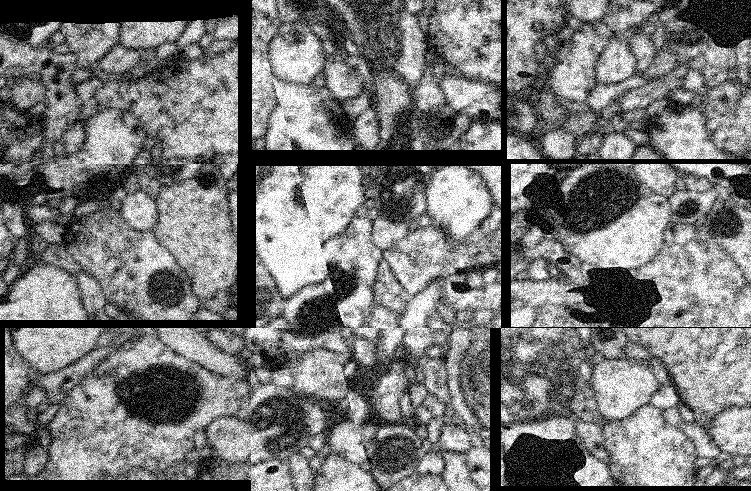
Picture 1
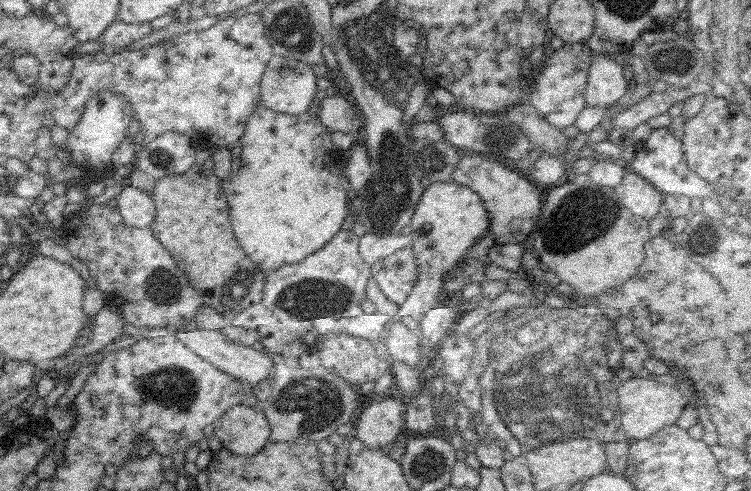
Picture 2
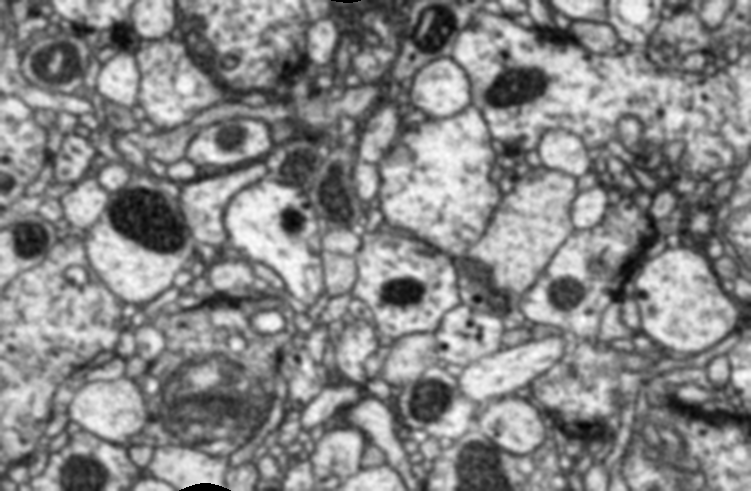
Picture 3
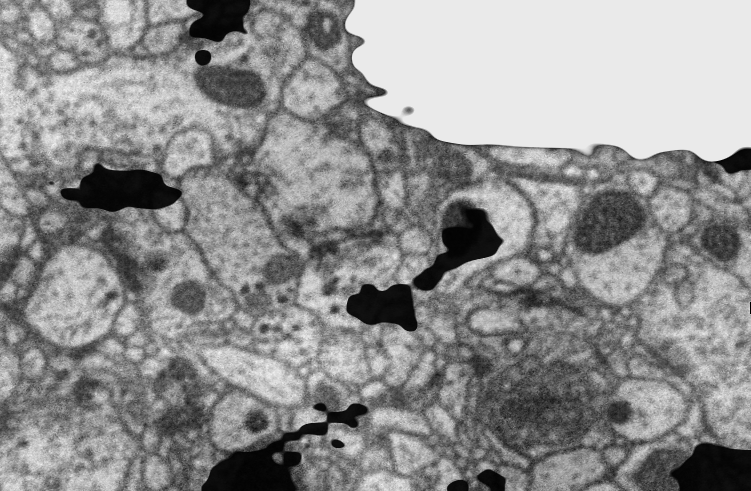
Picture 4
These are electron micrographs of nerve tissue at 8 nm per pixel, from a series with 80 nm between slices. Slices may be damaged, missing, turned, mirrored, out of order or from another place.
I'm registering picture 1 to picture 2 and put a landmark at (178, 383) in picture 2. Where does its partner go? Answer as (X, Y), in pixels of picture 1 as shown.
(171, 389)

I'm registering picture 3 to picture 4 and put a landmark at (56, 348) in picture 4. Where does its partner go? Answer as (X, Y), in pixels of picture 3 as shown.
(694, 348)

